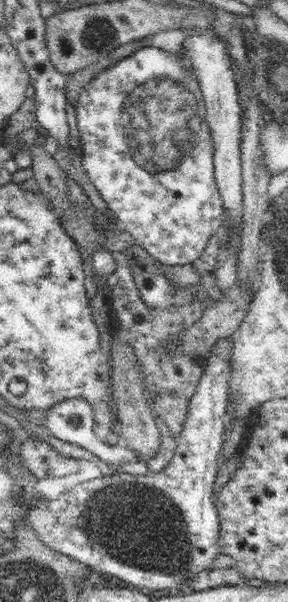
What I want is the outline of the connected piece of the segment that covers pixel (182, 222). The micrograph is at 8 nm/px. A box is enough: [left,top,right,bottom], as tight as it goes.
[77,47,225,265]

